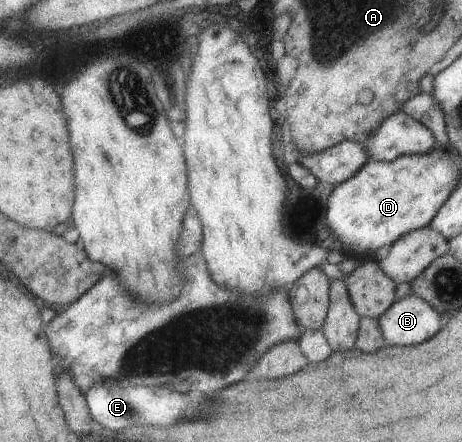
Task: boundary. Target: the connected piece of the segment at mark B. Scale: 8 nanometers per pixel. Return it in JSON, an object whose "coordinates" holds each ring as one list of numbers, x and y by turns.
{"coordinates":[[414,294,394,301,376,319,386,344,418,344,440,330,438,311]]}

